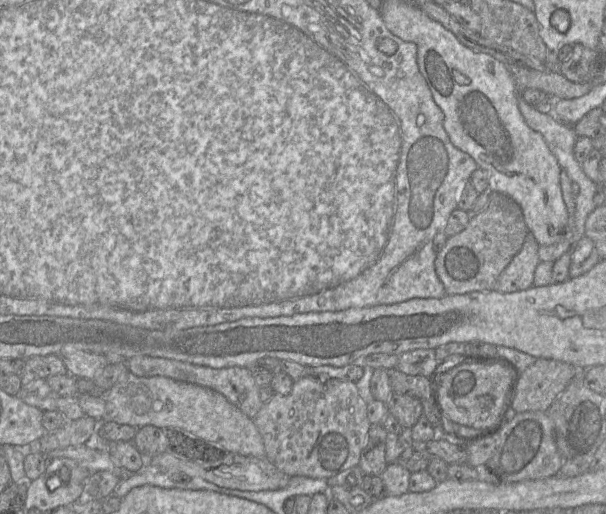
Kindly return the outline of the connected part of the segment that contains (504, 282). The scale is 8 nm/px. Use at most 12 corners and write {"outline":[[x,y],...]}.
{"outline":[[529,231],[521,250],[500,275],[495,290],[533,286],[541,261]]}

